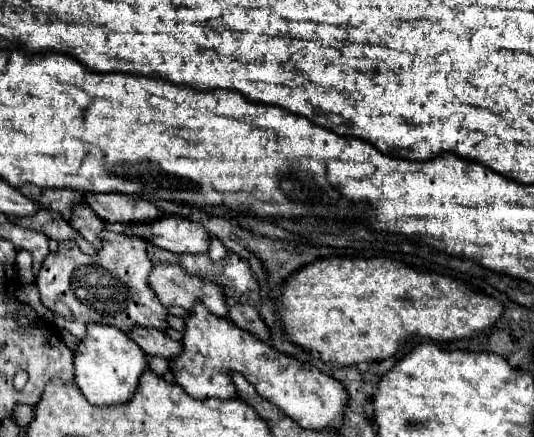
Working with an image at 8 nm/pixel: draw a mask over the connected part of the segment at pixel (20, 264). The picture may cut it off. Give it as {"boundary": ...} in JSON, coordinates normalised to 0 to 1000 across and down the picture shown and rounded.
{"boundary":[[[37,572],[37,577],[30,581],[30,609],[43,650],[56,650],[64,645],[66,634],[64,622],[60,622],[60,586],[56,586],[56,577]]]}

